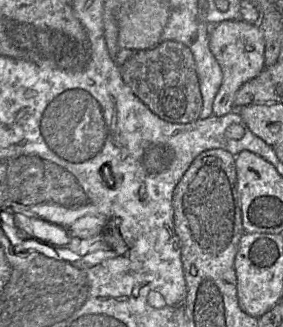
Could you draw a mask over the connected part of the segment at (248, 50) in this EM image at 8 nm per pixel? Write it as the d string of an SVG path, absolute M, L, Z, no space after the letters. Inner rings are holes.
M227 20L217 24L209 35L209 49L221 67L223 78L213 102L213 115L224 116L233 110L239 88L260 74L265 68L265 43L257 24L243 20Z

